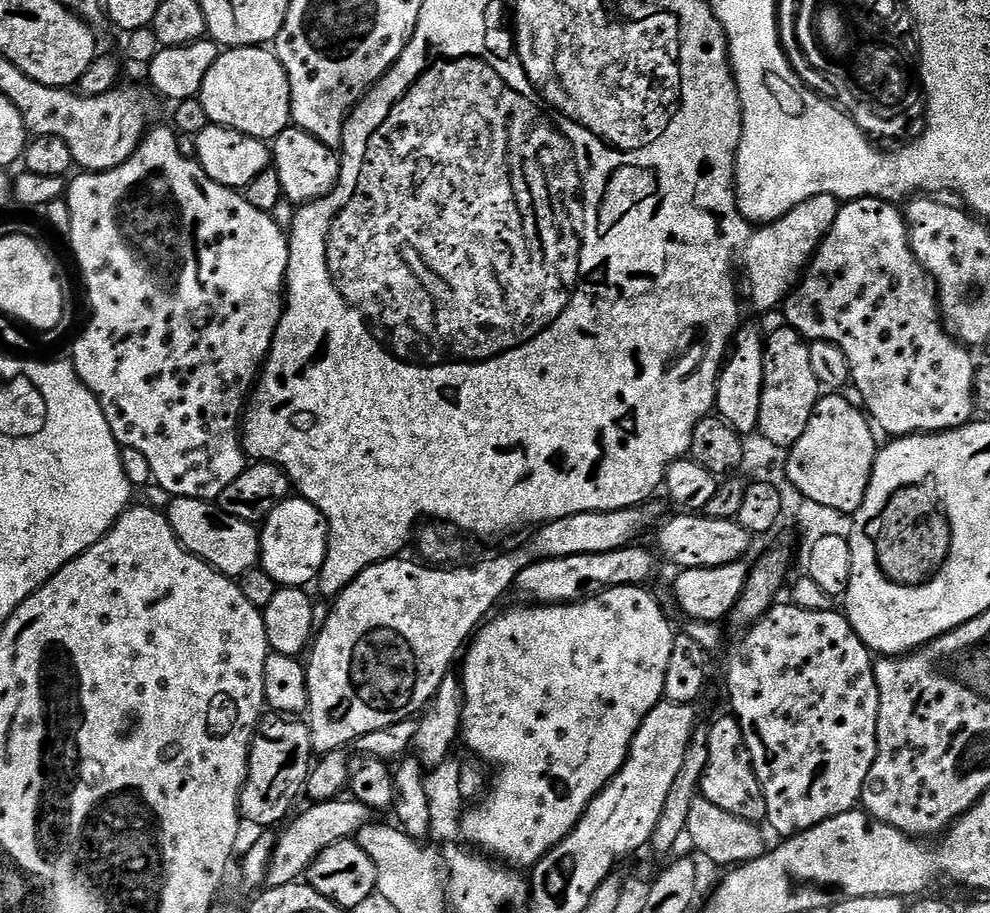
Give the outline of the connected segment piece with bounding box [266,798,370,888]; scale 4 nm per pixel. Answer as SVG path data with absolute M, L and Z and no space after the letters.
M355 798L344 799L321 800L313 803L308 806L312 808L306 809L301 816L293 815L287 821L287 824L289 823L288 829L276 836L276 848L272 851L266 879L268 888L297 883L307 873L309 866L327 848L343 840L353 839L356 833L360 831L361 826L369 823L370 810L361 800Z

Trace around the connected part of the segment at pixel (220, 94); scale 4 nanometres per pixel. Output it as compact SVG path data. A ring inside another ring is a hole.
M268 46L229 48L221 51L218 62L210 66L210 74L206 74L202 82L198 99L211 123L220 124L223 128L233 128L265 142L275 140L278 134L282 134L282 130L286 130L292 124L290 82L286 78L282 62L277 58L275 51Z

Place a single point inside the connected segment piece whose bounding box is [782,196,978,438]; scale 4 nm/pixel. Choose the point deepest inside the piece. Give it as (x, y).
(864, 290)

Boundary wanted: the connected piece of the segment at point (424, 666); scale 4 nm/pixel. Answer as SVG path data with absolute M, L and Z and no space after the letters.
M645 502L635 508L613 512L583 512L566 518L550 520L535 529L529 544L492 556L473 568L460 566L429 566L415 564L405 558L382 560L371 564L355 576L348 588L331 605L331 612L320 632L315 633L307 653L308 707L306 723L311 729L312 746L317 753L335 752L343 744L359 741L360 737L394 726L423 713L438 686L449 675L452 659L461 655L474 633L485 623L492 607L512 592L512 584L535 560L566 558L574 554L606 554L629 547L647 528L655 529L665 519L666 511L657 502Z

